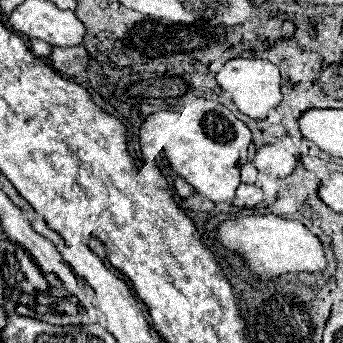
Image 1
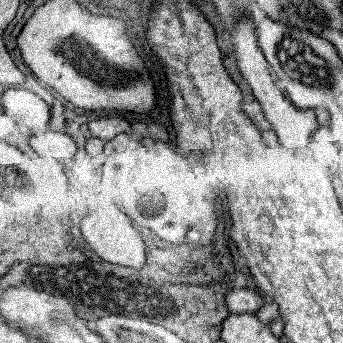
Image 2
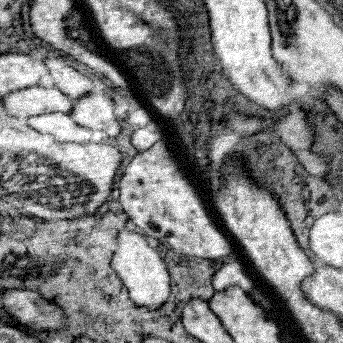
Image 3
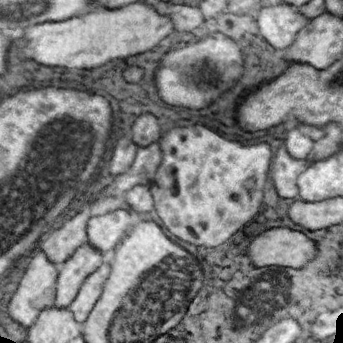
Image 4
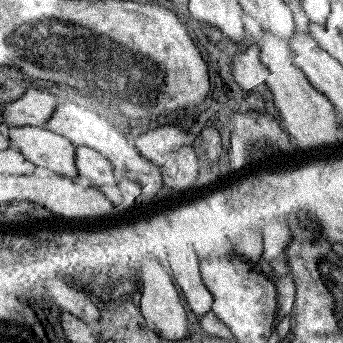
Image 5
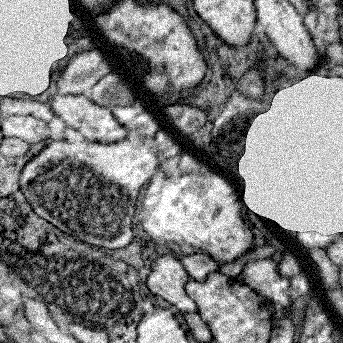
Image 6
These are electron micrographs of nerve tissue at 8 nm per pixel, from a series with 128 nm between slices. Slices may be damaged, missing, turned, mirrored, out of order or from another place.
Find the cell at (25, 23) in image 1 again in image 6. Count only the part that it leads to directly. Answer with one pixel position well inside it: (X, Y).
(239, 320)

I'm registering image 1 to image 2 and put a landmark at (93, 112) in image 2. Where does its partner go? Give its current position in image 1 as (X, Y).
(252, 208)

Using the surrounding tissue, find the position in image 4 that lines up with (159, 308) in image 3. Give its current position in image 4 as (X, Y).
(299, 244)

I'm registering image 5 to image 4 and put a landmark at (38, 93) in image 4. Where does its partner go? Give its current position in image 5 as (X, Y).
(185, 44)

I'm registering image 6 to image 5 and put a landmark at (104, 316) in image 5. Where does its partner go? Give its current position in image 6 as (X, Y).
(97, 335)

